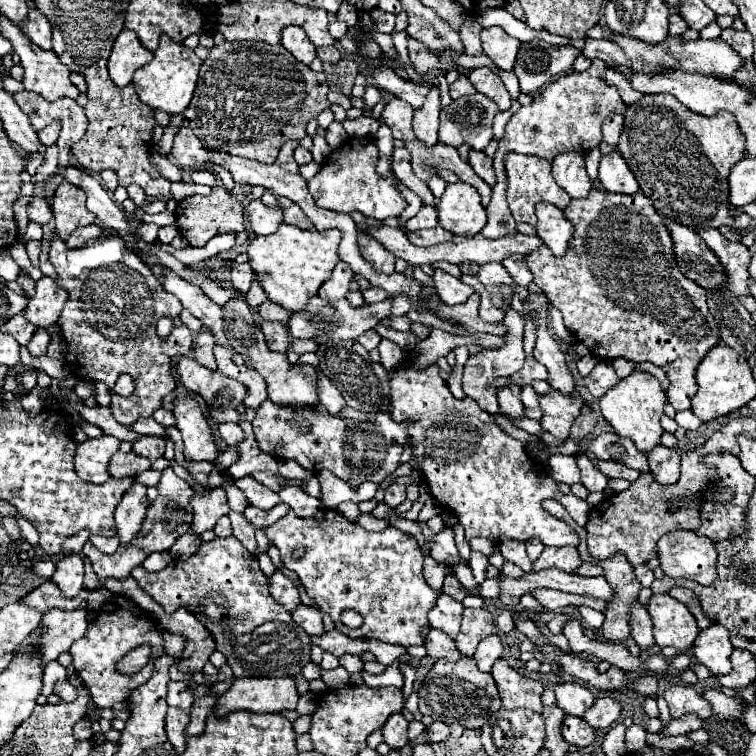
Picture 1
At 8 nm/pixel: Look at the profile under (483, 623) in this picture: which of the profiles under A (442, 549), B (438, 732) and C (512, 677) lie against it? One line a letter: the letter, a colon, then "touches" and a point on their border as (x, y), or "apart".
A: apart
B: apart
C: apart

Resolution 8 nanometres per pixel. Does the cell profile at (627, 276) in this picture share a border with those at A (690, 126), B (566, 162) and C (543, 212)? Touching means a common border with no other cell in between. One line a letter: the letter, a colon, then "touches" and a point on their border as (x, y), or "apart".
A: touches (652, 203)
B: touches (586, 196)
C: touches (571, 239)

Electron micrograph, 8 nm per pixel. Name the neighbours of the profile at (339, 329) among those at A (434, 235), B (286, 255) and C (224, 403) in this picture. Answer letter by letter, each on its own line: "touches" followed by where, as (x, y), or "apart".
A: apart
B: touches (306, 304)
C: apart

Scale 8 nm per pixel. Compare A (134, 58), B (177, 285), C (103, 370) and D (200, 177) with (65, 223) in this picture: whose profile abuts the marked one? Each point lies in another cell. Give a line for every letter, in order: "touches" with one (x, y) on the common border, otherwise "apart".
A: apart
B: apart
C: touches (59, 235)
D: apart

